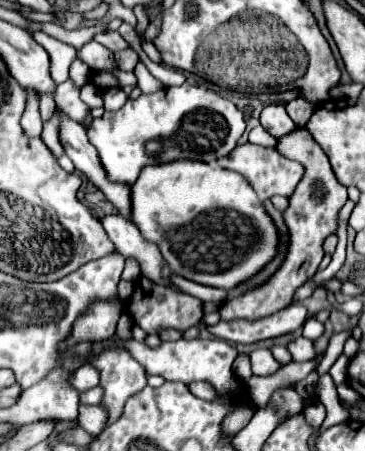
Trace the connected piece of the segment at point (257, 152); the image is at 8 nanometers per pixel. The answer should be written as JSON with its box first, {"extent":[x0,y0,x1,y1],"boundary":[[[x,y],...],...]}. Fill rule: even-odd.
{"extent":[217,144,303,202],"boundary":[[[241,144],[237,148],[233,148],[233,152],[229,152],[229,156],[223,156],[221,160],[217,160],[217,164],[221,168],[239,172],[241,176],[245,176],[245,180],[255,188],[257,196],[261,202],[265,202],[267,198],[281,194],[281,196],[291,196],[297,182],[303,176],[303,166],[299,162],[287,160],[285,156],[281,156],[275,148],[265,148],[265,146],[257,146],[257,144]]]}

